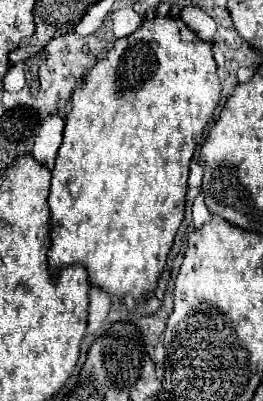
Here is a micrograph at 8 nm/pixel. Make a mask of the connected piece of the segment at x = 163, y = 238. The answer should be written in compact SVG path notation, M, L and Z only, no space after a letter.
M154 16L146 20L134 34L114 42L106 58L98 60L96 66L86 74L84 82L74 90L72 110L66 116L64 140L56 156L56 166L52 170L52 186L50 186L50 198L48 198L50 240L52 240L52 246L48 250L48 262L52 268L52 274L60 272L66 266L82 264L88 272L90 284L104 290L108 296L124 298L126 294L130 294L136 302L142 302L150 294L154 294L158 286L158 278L166 266L168 252L172 248L176 230L184 220L184 196L188 192L188 186L186 186L188 164L192 160L194 148L203 140L206 126L212 120L214 110L218 106L218 100L220 100L220 80L216 74L216 62L212 58L212 46L208 42L202 42L198 36L194 36L178 16L166 16L166 18Z

